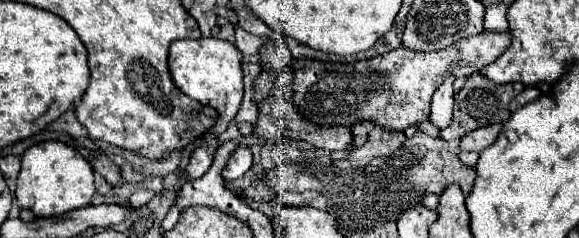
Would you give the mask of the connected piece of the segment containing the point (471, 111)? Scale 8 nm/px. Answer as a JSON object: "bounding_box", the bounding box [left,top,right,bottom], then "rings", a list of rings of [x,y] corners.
{"bounding_box":[440,73,524,141],"rings":[[[472,73],[466,81],[466,85],[454,95],[454,113],[452,113],[452,123],[440,131],[440,137],[450,141],[450,139],[460,139],[466,133],[494,125],[494,123],[506,123],[510,119],[510,101],[524,89],[522,83],[508,83],[508,85],[496,85],[490,79],[486,79],[480,73]]]}

